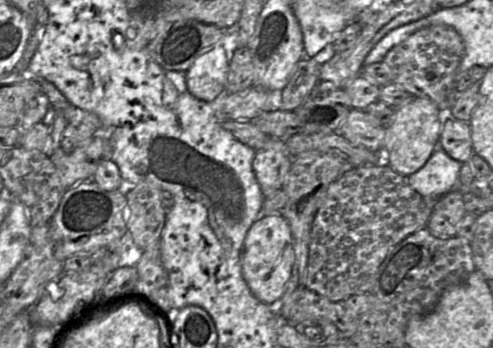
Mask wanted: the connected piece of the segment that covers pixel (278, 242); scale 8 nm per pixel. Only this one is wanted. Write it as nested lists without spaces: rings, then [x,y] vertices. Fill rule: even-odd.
[[[280,214],[260,215],[247,232],[241,253],[243,278],[261,302],[275,304],[285,292],[295,259],[290,226]]]

